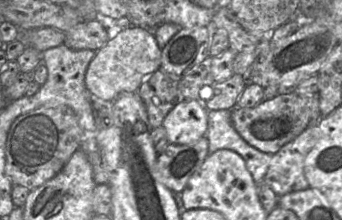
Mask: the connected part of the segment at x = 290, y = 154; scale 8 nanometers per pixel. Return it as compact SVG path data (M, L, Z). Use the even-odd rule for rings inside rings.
M318 125L307 127L272 155L264 181L277 196L309 188L304 161L318 139Z

